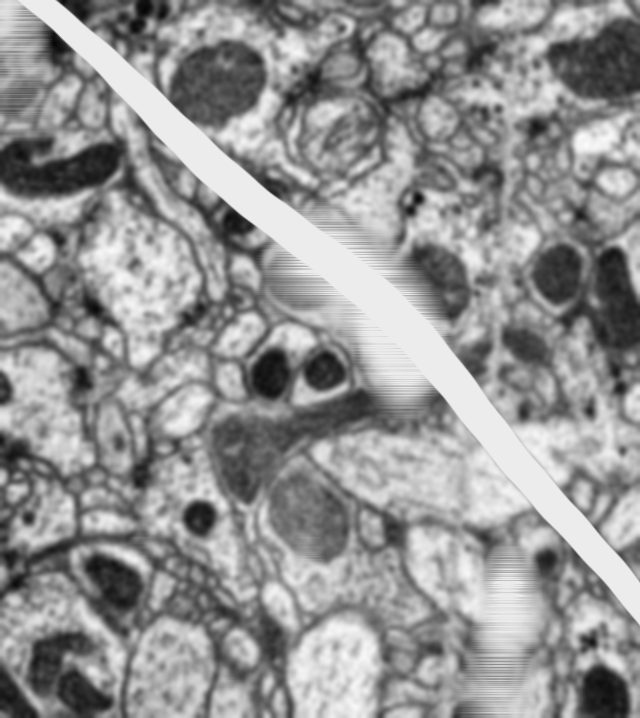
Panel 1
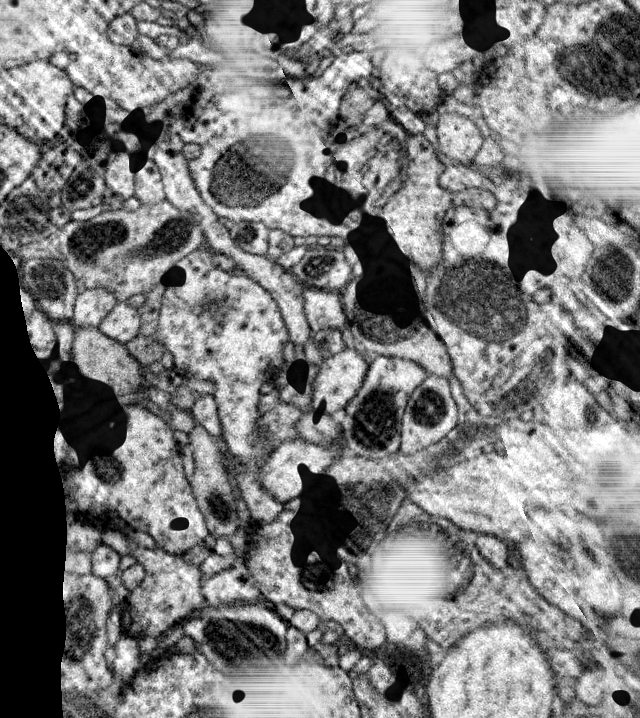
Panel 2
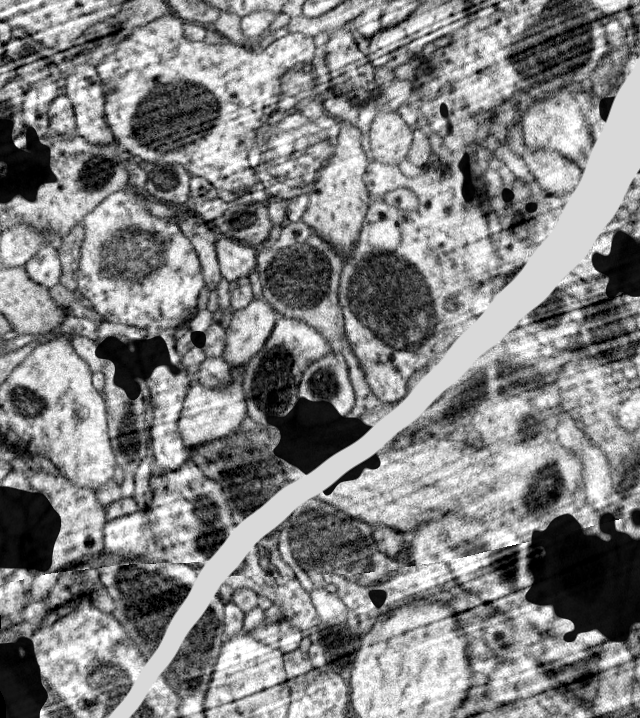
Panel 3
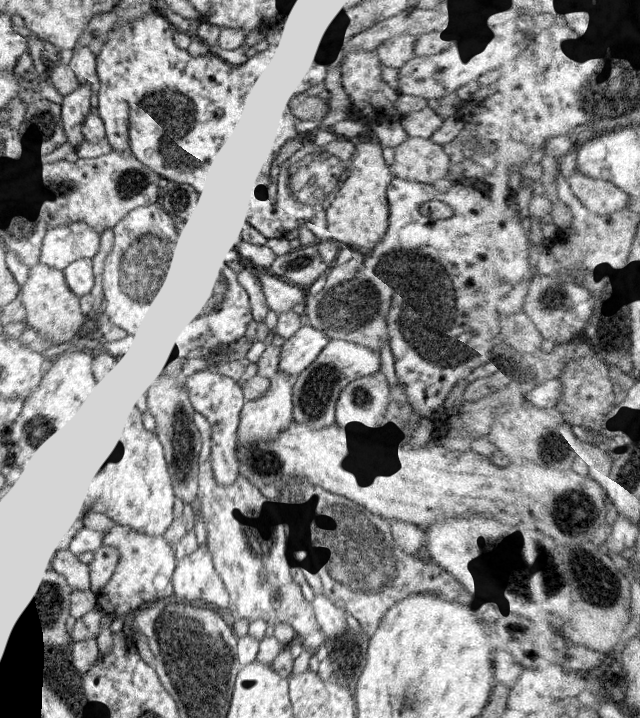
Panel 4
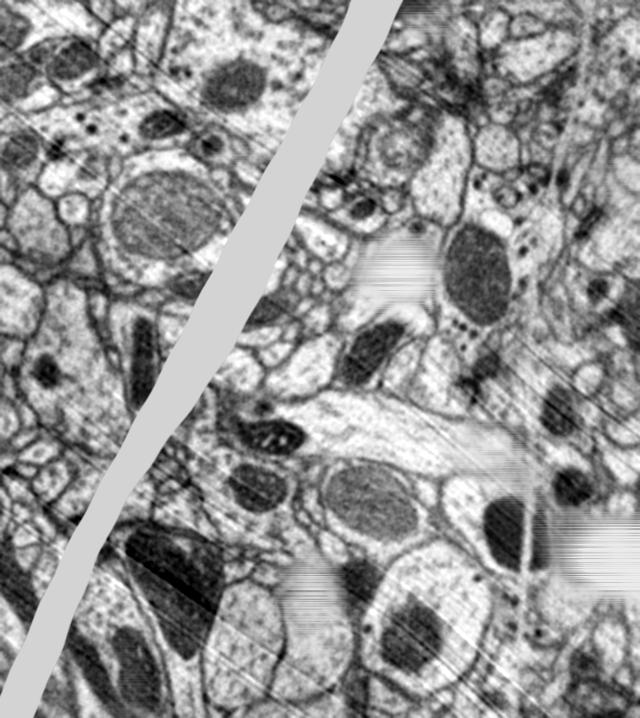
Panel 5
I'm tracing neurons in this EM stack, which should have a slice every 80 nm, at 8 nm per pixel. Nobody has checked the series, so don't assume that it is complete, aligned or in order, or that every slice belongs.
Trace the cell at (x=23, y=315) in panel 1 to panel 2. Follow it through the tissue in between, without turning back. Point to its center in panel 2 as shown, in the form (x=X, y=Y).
(x=109, y=371)

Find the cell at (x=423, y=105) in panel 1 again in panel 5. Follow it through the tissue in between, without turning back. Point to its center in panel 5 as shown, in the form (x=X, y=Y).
(x=496, y=147)

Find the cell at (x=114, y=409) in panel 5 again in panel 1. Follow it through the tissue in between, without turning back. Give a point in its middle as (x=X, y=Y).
(x=25, y=401)

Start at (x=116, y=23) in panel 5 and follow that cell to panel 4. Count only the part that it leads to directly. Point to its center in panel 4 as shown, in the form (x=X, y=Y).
(x=75, y=106)

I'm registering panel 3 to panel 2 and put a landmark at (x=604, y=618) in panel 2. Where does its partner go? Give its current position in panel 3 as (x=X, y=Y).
(x=538, y=637)

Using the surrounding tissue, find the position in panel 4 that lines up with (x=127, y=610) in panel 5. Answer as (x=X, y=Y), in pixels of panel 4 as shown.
(x=151, y=694)

